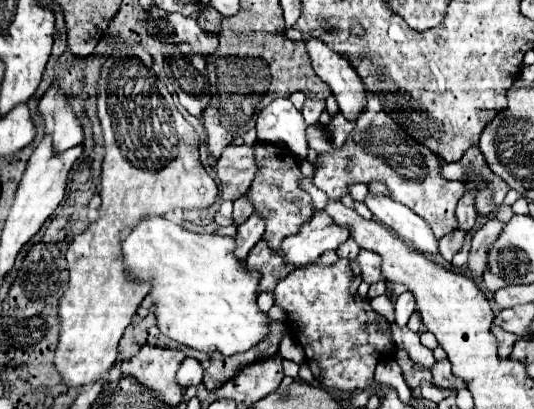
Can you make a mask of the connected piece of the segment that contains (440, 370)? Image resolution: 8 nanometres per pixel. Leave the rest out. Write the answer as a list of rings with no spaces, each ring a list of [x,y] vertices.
[[[447,358],[443,360],[437,360],[431,368],[431,374],[433,374],[433,380],[437,386],[443,386],[443,388],[449,388],[449,390],[461,390],[465,388],[465,380],[459,380],[457,376],[453,376],[451,372],[451,364]]]

